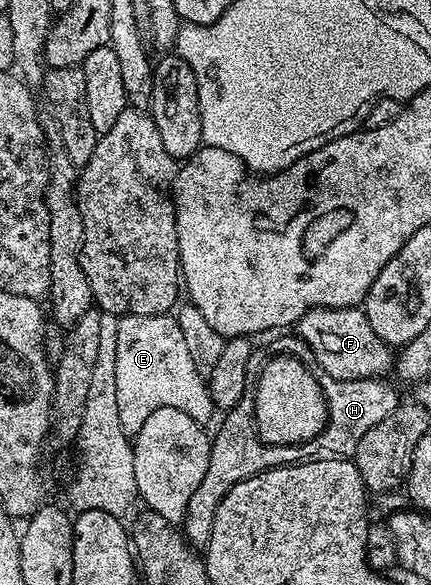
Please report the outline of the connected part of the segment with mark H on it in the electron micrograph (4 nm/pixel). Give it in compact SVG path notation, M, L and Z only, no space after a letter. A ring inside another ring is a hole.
M323 374L318 377L318 381L324 397L327 399L327 425L306 447L271 447L268 444L263 444L255 432L254 395L243 396L241 402L237 402L237 406L226 409L224 416L227 417L224 418L223 425L211 436L209 470L205 470L205 478L201 482L201 486L197 486L197 490L193 490L193 498L189 498L189 506L183 515L181 531L192 548L196 550L206 549L209 538L213 534L213 518L217 518L217 506L221 506L225 494L229 494L229 490L233 490L233 486L237 486L237 482L245 482L270 468L281 468L285 464L301 464L308 457L313 460L354 457L357 442L361 442L361 438L365 438L365 433L373 430L373 426L377 426L377 422L382 422L389 414L393 414L393 410L401 403L401 396L395 393L394 386L386 384L388 381L383 378L338 380Z

